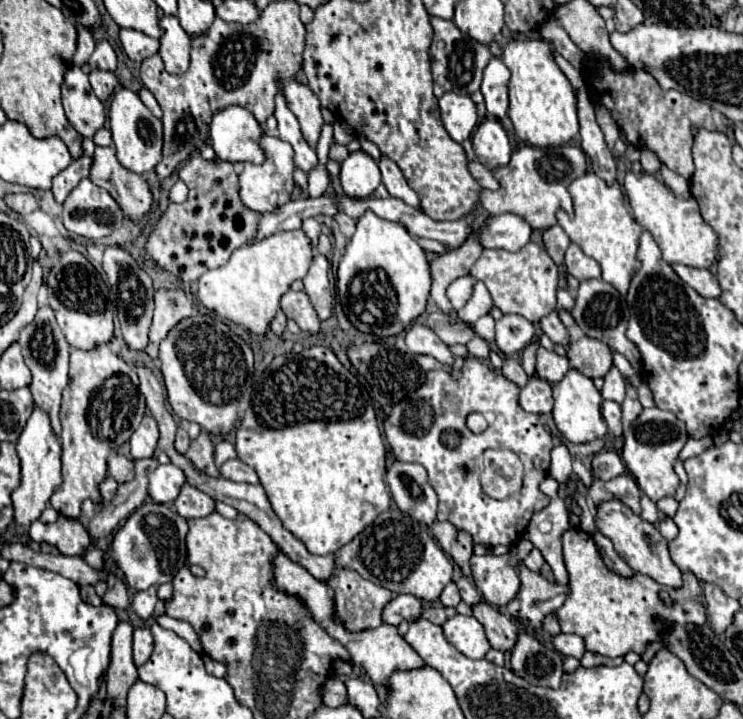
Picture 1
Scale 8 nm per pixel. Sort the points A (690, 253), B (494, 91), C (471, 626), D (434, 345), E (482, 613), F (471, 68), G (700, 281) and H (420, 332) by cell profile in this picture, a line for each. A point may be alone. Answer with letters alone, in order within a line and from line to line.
A
B
C
D H
E
F
G

